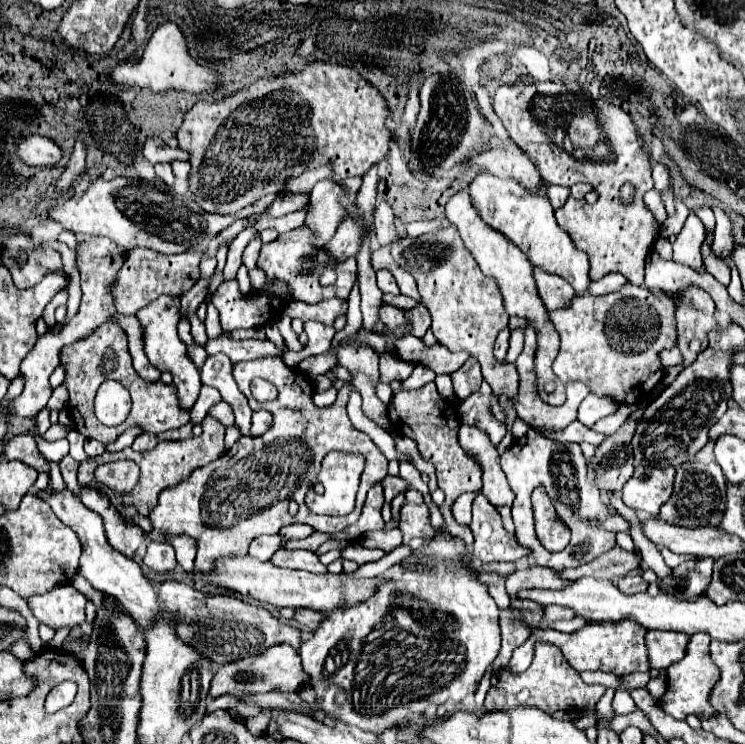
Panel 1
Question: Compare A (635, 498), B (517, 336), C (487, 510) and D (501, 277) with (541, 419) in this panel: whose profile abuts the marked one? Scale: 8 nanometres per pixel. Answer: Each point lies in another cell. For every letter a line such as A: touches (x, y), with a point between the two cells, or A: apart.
A: apart
B: touches (522, 347)
C: apart
D: touches (535, 374)

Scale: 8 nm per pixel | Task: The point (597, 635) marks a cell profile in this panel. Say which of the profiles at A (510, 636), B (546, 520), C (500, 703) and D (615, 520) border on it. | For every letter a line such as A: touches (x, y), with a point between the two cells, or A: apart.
A: touches (516, 648)
B: apart
C: touches (533, 656)
D: apart

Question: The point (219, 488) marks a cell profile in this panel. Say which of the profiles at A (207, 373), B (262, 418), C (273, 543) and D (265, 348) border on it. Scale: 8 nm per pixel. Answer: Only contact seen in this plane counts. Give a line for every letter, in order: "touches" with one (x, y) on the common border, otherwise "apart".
A: touches (239, 389)
B: touches (272, 420)
C: touches (259, 536)
D: touches (257, 359)

